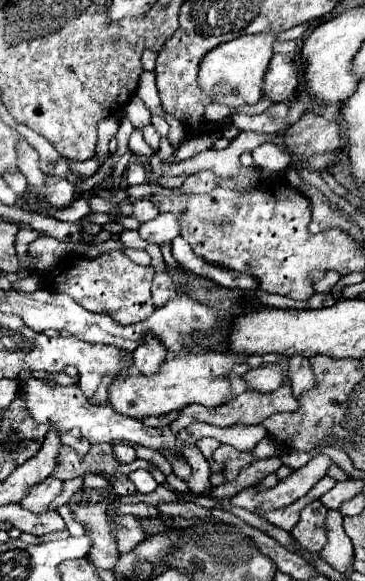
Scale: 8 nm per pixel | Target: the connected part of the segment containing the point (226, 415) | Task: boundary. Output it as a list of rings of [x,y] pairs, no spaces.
[[[285,383],[283,387],[279,387],[277,391],[273,393],[251,393],[251,391],[245,391],[241,393],[235,401],[227,403],[227,405],[219,405],[217,409],[207,409],[203,405],[187,405],[183,411],[179,411],[179,419],[171,423],[171,427],[175,429],[175,433],[179,433],[181,429],[189,427],[191,423],[195,421],[203,421],[203,423],[209,423],[209,425],[215,425],[215,427],[231,427],[231,425],[259,425],[263,423],[263,419],[271,417],[273,413],[281,413],[281,411],[295,411],[299,409],[299,403],[297,399],[293,397],[291,393],[291,387]]]

